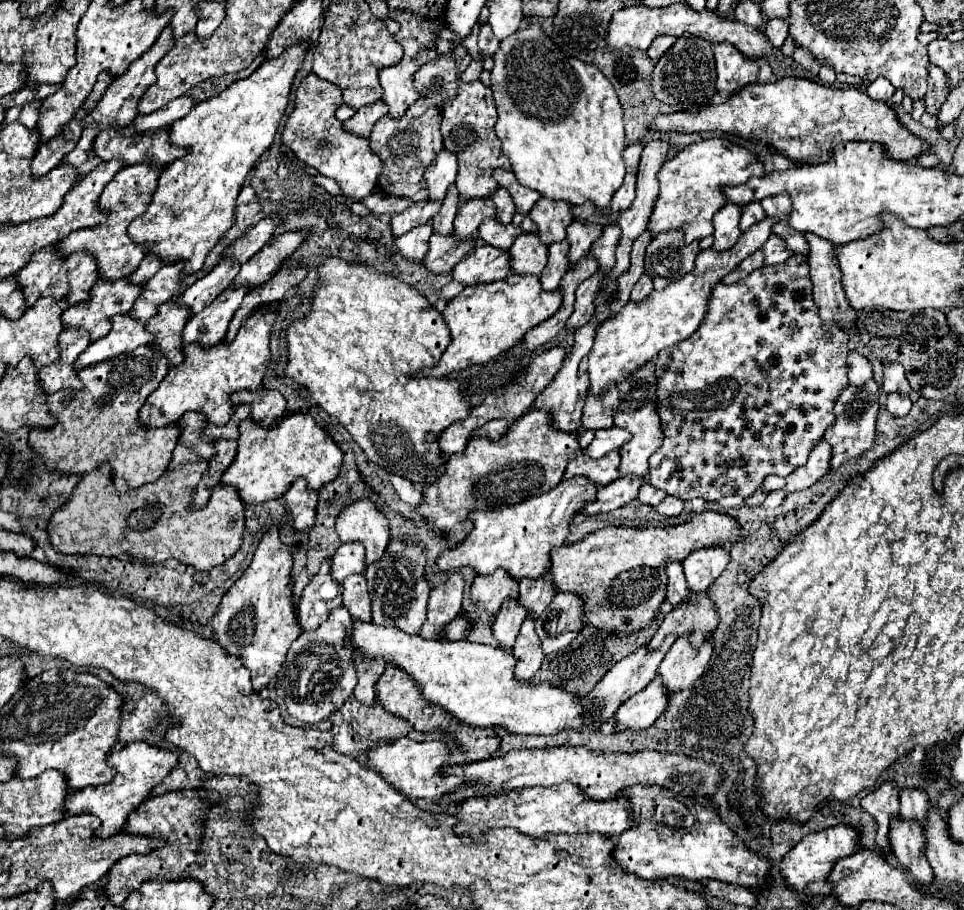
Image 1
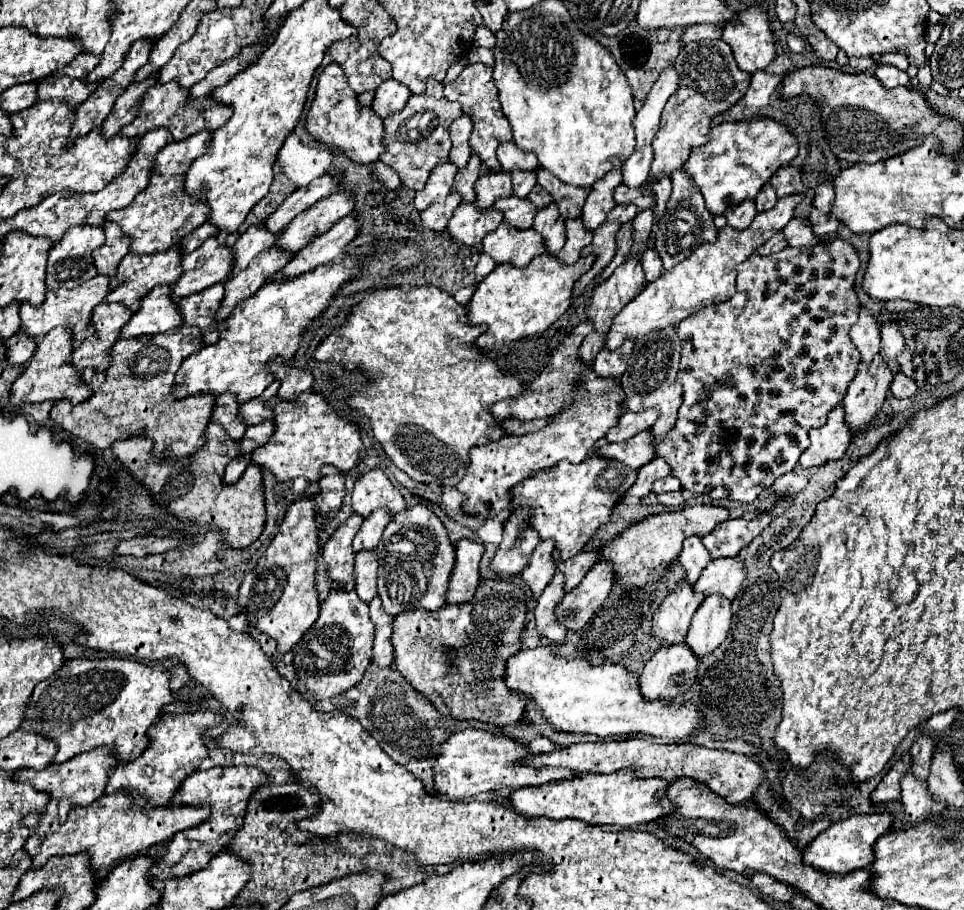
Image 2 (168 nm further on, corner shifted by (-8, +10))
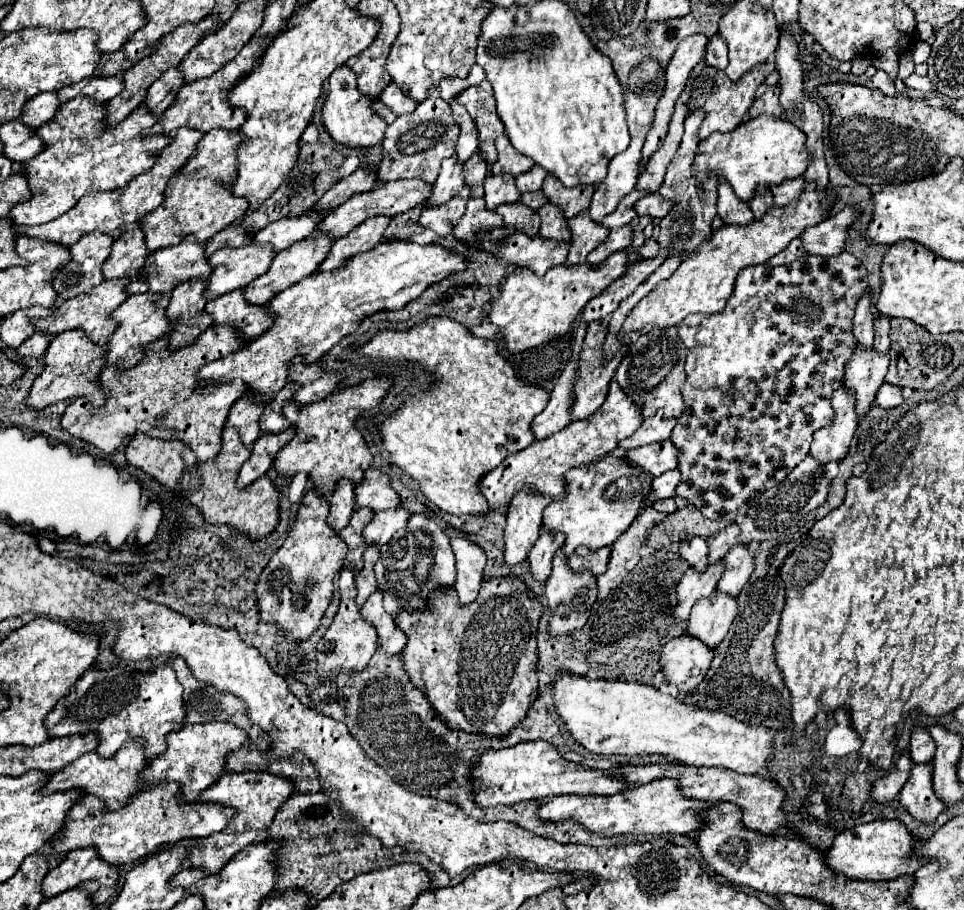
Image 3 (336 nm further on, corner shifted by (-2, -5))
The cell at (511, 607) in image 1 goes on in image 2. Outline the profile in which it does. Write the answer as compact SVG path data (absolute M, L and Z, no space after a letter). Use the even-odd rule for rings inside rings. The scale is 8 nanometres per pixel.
M540 541L532 557L528 559L528 565L524 567L522 579L532 587L534 597L540 597L540 593L544 591L544 587L548 585L548 581L556 571L552 551L554 551L554 541Z

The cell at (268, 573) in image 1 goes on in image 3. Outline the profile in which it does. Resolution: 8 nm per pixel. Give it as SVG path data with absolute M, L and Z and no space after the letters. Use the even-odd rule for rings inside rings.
M316 492L302 498L294 526L290 528L284 544L270 558L256 582L256 606L262 622L274 622L294 642L304 642L318 626L330 604L332 580L342 570L346 544L326 524L328 502Z

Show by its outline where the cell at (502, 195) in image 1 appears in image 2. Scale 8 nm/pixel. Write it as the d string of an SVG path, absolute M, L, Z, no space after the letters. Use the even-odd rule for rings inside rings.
M520 169L510 171L512 173L512 187L514 187L514 195L516 197L526 197L532 187L536 185L536 173L524 173Z

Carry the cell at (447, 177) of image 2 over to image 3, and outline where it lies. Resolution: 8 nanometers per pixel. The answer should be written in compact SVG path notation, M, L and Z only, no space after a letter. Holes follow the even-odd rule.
M452 158L442 160L442 170L436 178L436 182L432 184L432 192L424 202L424 208L436 208L436 206L444 206L450 198L454 198L458 194L458 190L464 188L464 180L462 180L462 164L458 164Z

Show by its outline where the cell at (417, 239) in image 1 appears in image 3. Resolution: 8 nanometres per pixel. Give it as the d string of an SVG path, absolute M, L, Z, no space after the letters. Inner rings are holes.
M462 188L458 192L458 196L454 196L448 204L444 204L442 208L422 208L420 214L420 224L424 228L434 230L438 236L448 236L452 234L452 228L456 226L456 222L462 218L466 202L468 202L470 190Z

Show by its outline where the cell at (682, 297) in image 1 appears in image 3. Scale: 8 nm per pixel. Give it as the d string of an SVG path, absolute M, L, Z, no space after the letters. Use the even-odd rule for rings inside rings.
M810 182L804 186L798 200L786 208L770 208L762 220L756 220L750 226L722 226L706 244L702 244L702 248L698 248L698 252L694 252L694 256L688 256L666 282L658 284L654 292L650 292L638 306L634 306L622 324L622 334L636 336L650 332L652 328L678 326L688 314L694 312L722 312L728 298L732 296L734 280L742 268L764 264L770 256L786 248L790 240L798 238L806 226L814 226L828 216L828 212L822 212L814 182Z

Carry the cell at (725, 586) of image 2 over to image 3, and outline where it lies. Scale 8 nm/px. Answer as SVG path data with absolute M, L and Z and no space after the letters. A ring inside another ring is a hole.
M738 546L732 548L724 558L724 574L718 580L716 590L724 592L728 596L738 596L738 592L744 588L748 582L752 570L754 570L754 560L748 554L748 546Z

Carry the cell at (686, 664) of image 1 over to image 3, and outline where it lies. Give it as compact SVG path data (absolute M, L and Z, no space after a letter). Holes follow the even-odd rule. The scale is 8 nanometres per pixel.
M714 592L710 598L700 600L688 620L688 630L692 638L698 638L708 648L716 648L728 634L734 616L738 614L736 598L726 596L722 592Z

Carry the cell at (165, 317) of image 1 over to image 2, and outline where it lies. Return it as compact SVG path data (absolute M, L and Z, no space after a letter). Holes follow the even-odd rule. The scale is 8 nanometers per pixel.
M216 283L202 293L194 293L184 297L178 307L184 317L184 323L196 325L202 329L206 345L212 345L220 337L220 321L216 319L216 309L220 309L220 301L224 299L224 283Z

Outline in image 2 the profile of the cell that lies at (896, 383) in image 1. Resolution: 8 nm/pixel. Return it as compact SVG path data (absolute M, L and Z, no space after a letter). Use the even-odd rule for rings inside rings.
M886 323L886 325L882 325L880 337L882 337L880 355L884 357L884 361L888 363L888 367L892 371L898 371L900 367L896 363L896 357L904 349L904 337L902 337L902 333L898 329L898 323Z

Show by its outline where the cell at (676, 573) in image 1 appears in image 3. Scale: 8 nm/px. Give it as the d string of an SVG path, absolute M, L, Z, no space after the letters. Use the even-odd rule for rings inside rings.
M694 536L694 538L688 538L688 540L680 542L680 556L688 562L688 566L692 566L696 570L702 570L702 572L708 568L706 552L708 552L706 542L700 536Z

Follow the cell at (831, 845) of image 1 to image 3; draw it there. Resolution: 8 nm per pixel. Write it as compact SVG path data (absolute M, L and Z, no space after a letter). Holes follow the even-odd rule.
M876 820L840 832L834 838L832 848L826 852L824 864L832 872L844 874L850 880L892 880L904 876L906 872L912 872L918 864L922 864L920 860L910 860L910 864L906 864L904 856L910 852L910 848L914 848L914 840L902 822Z

